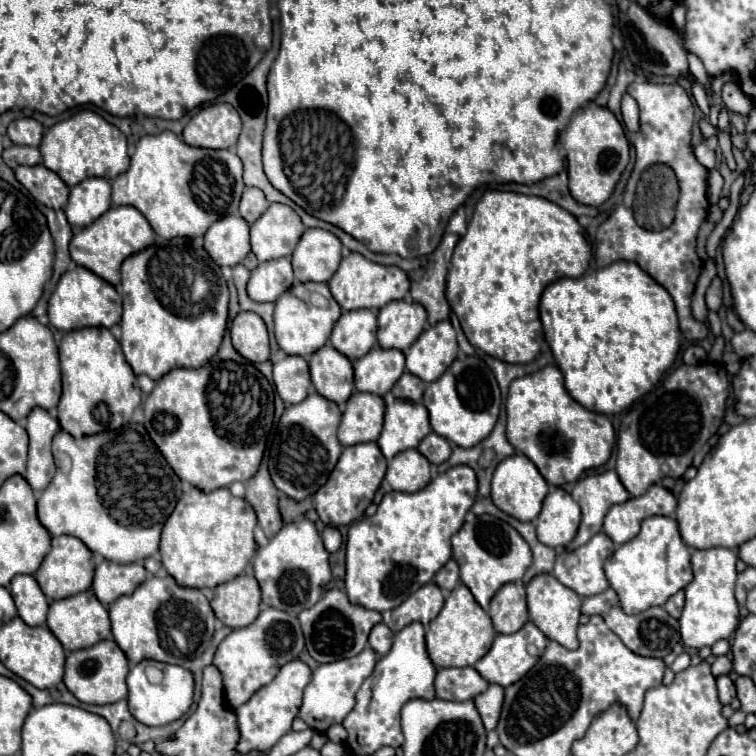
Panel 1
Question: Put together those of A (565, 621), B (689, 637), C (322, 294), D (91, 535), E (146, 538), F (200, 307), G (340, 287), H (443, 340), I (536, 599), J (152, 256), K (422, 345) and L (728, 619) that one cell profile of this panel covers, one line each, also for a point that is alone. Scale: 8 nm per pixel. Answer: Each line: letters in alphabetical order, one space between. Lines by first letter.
A I
B L
C
D E
F J
G
H K

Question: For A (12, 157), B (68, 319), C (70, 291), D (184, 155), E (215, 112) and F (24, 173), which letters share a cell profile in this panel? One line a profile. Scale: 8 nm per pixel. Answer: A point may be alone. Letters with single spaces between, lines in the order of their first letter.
A
B C
D
E
F

